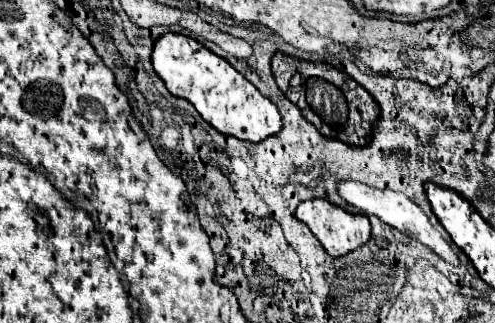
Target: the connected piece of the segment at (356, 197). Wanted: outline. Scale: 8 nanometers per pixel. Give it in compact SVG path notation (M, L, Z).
M350 179L350 181L338 181L338 193L340 193L340 197L342 197L346 203L350 203L350 205L354 205L354 207L362 207L362 213L366 213L366 215L376 215L380 221L384 221L384 223L400 229L404 235L412 235L416 241L428 245L430 249L434 249L434 251L436 251L442 259L446 259L448 263L454 263L454 265L458 263L456 253L454 253L452 247L442 239L442 235L432 227L432 223L430 223L430 219L426 217L426 213L424 213L412 199L408 199L404 193L396 193L396 191L390 191L390 189L374 189L374 187L370 187L370 185L364 185L364 183L352 181L352 179Z

